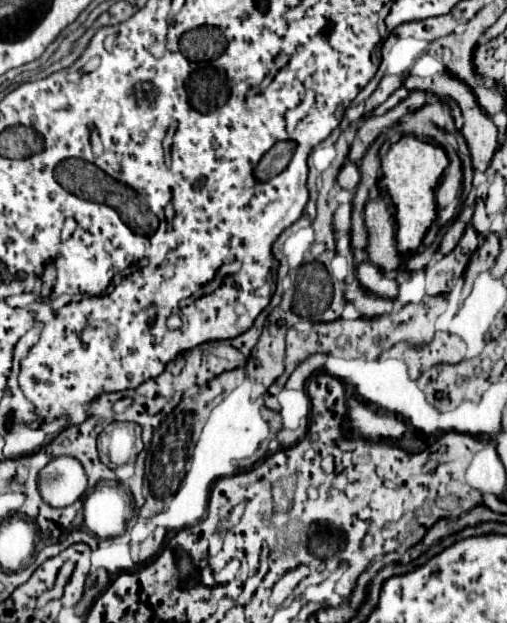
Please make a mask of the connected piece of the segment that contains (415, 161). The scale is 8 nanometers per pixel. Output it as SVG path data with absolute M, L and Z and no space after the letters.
M413 135L401 137L401 141L397 141L383 157L383 177L379 181L379 193L389 197L395 205L397 251L401 255L413 253L435 221L435 187L447 163L447 155L441 147L421 141Z

